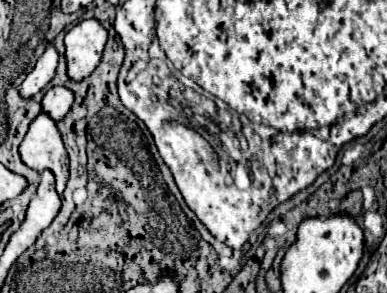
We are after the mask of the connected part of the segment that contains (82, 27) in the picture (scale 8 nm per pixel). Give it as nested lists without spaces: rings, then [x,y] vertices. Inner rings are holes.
[[[98,20],[78,22],[64,38],[68,78],[74,82],[84,80],[100,64],[108,32],[100,28]]]

